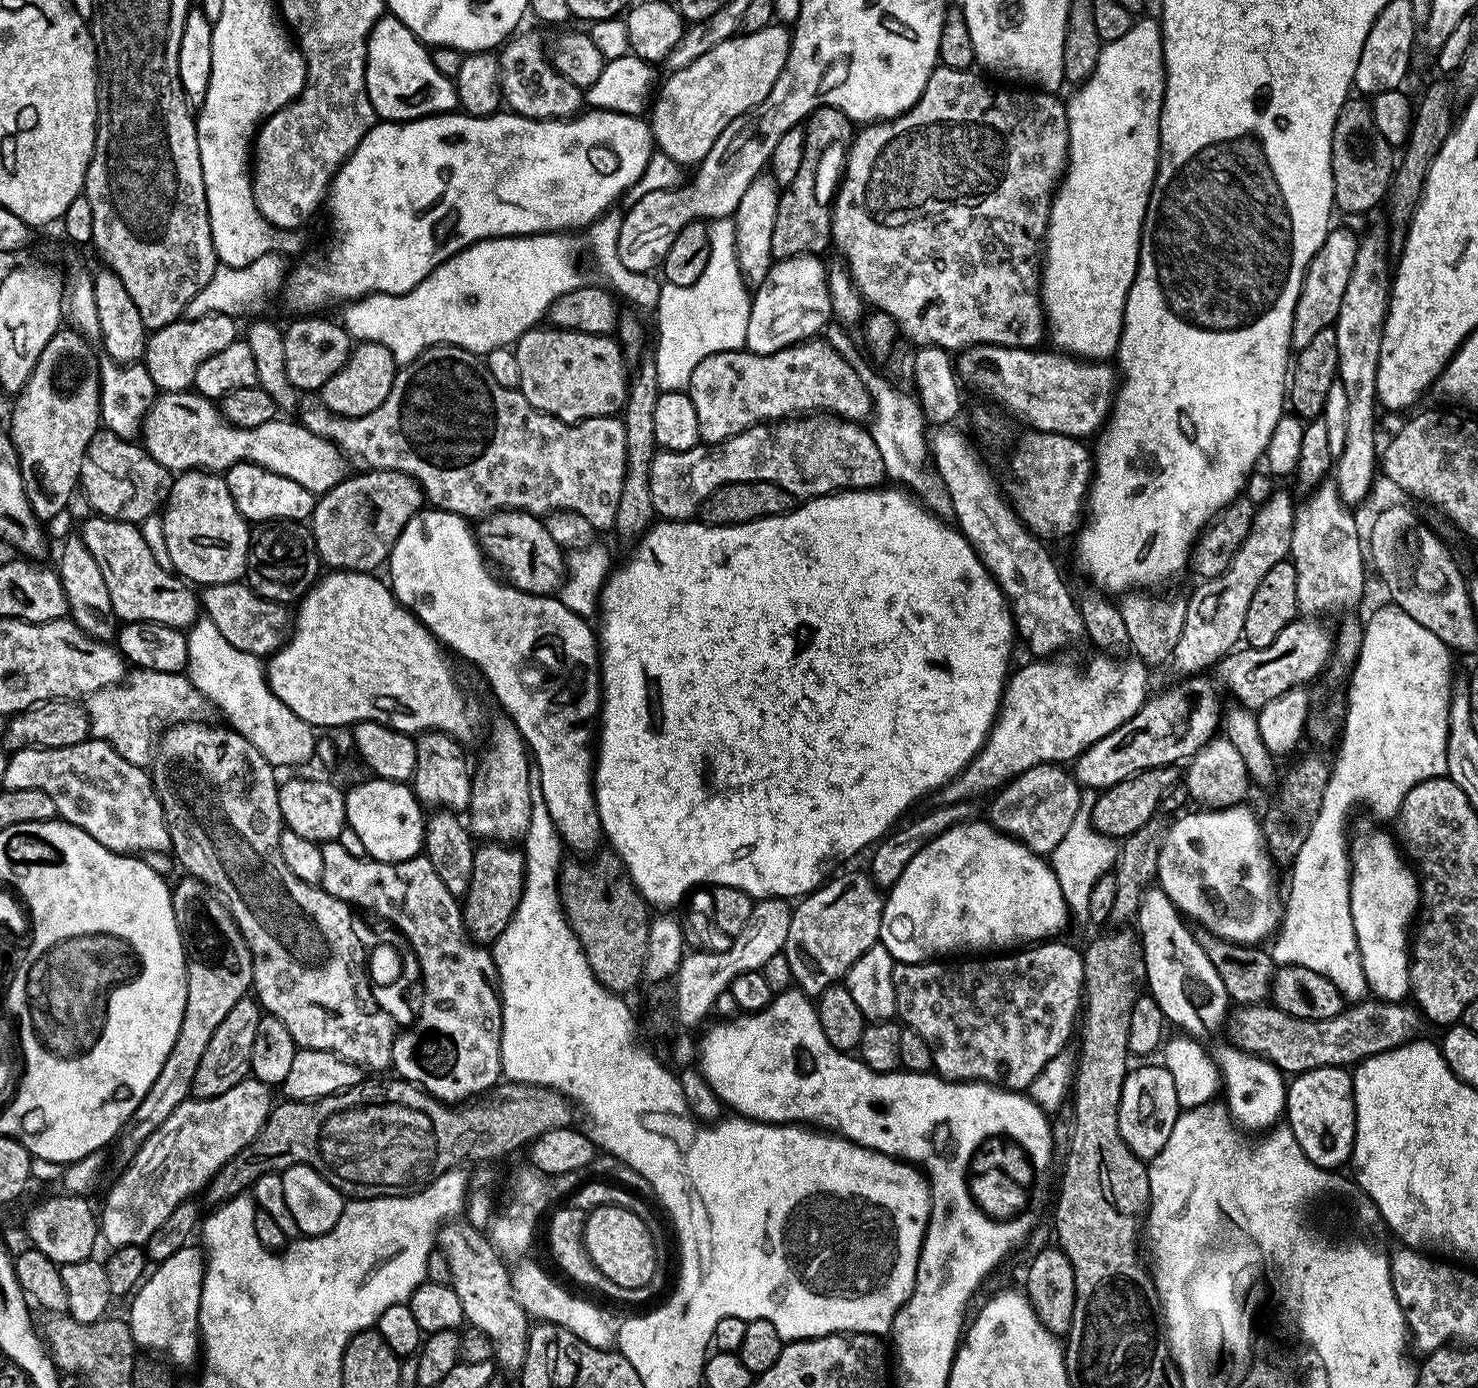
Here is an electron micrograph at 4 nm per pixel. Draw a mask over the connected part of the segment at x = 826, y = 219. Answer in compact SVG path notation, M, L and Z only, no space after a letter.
M815 108L803 121L804 153L798 166L798 174L781 191L774 218L774 238L770 238L773 261L789 260L795 256L824 254L832 244L832 205L837 188L844 175L844 164L848 161L848 150L854 139L854 122L837 108Z

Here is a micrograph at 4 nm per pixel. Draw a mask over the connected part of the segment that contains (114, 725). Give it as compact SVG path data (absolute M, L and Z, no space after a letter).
M145 668L129 671L118 684L87 693L86 707L91 739L106 742L118 750L126 762L134 762L134 766L142 769L147 769L154 759L156 724L200 722L210 710L203 694L184 672L155 672Z

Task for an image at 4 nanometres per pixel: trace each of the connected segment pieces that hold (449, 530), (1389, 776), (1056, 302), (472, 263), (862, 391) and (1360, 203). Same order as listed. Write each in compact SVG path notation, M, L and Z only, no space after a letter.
M433 507L416 512L414 518L406 522L386 565L387 579L396 601L445 649L453 648L474 667L480 668L481 674L488 679L497 702L505 708L501 709L522 734L540 777L546 810L550 810L550 819L565 849L591 857L602 844L594 787L594 733L602 703L597 633L587 619L572 613L559 598L523 592L499 575L492 576L491 571L484 551L476 542L473 525L465 517Z
M1385 602L1381 608L1374 609L1372 617L1369 618L1368 624L1366 620L1363 629L1364 637L1362 638L1360 657L1356 659L1356 666L1351 669L1350 679L1346 684L1346 687L1348 687L1348 700L1346 699L1346 711L1342 717L1342 735L1338 740L1340 753L1337 754L1336 760L1334 756L1330 764L1328 781L1326 782L1326 794L1322 794L1322 810L1318 810L1318 818L1314 818L1314 826L1310 826L1310 835L1306 837L1306 842L1302 842L1302 850L1298 850L1295 860L1293 860L1290 865L1292 881L1288 884L1288 900L1286 896L1282 904L1282 919L1279 929L1274 936L1276 945L1271 945L1270 948L1272 960L1278 966L1297 964L1298 966L1306 966L1306 970L1318 970L1318 974L1330 978L1330 982L1334 982L1334 986L1338 986L1338 990L1344 995L1345 1001L1348 1002L1359 1002L1365 999L1370 992L1368 983L1366 982L1366 974L1364 973L1366 960L1361 953L1360 944L1356 940L1356 925L1358 920L1357 917L1352 917L1354 901L1352 899L1352 861L1350 859L1348 815L1350 815L1359 804L1365 804L1378 819L1389 819L1388 821L1391 821L1393 817L1399 813L1406 794L1410 794L1410 790L1414 786L1418 786L1427 780L1432 780L1436 776L1445 775L1448 719L1450 718L1450 702L1452 701L1452 685L1454 683L1454 677L1452 677L1453 653L1444 645L1442 638L1438 638L1435 634L1430 634L1430 630L1426 630L1426 626L1414 622L1414 618L1410 618L1410 614L1406 614L1406 610L1402 610L1396 604Z
M1137 19L1130 30L1126 30L1126 34L1122 34L1122 38L1118 38L1114 42L1104 44L1101 47L1100 53L1096 58L1096 65L1092 68L1092 73L1089 74L1087 80L1075 89L1076 92L1072 97L1067 97L1066 107L1068 110L1068 166L1064 169L1063 177L1050 201L1048 209L1048 231L1046 239L1042 244L1042 275L1040 278L1040 302L1044 305L1044 318L1046 321L1046 332L1052 336L1051 347L1059 350L1069 356L1074 356L1089 362L1104 362L1109 358L1115 357L1116 349L1120 347L1120 335L1122 334L1122 326L1124 325L1124 307L1126 306L1126 298L1130 286L1136 277L1136 271L1140 265L1140 231L1144 225L1144 215L1148 209L1148 196L1152 192L1152 183L1156 177L1156 164L1160 161L1160 107L1164 101L1164 47L1162 46L1162 34L1160 33L1159 23L1155 19L1140 20Z
M537 234L534 236L498 236L495 240L480 240L477 244L471 244L468 248L463 248L460 253L450 257L446 262L437 264L434 271L421 284L414 286L414 290L410 290L406 294L391 296L381 292L373 292L370 296L363 296L360 300L351 301L345 307L348 309L345 310L344 317L342 317L343 326L352 335L353 341L378 342L382 346L386 346L386 350L390 350L390 354L394 354L397 365L400 366L410 363L414 358L418 358L418 354L422 354L426 349L439 344L453 344L477 354L487 354L495 348L507 348L515 345L523 332L528 332L531 328L537 327L545 319L548 307L555 300L562 298L562 294L581 287L580 268L576 265L576 248L567 240L568 238L564 234Z
M813 338L803 344L791 344L773 356L759 356L757 352L719 352L702 358L690 374L687 389L690 402L694 402L694 414L698 414L698 434L703 443L711 446L720 444L732 436L742 434L755 424L799 418L809 414L835 414L844 420L864 422L873 415L870 394L863 385L858 371L846 357L831 347L827 339Z
M1350 98L1344 103L1332 131L1332 177L1334 204L1344 212L1368 212L1383 201L1390 191L1394 171L1394 148L1374 126L1372 109L1364 98Z

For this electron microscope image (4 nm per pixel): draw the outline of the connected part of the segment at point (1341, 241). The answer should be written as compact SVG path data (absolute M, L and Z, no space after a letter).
M1333 227L1314 254L1304 275L1302 290L1298 294L1298 306L1294 310L1293 349L1306 347L1322 330L1335 325L1338 310L1342 306L1342 294L1346 294L1346 284L1350 282L1350 272L1354 270L1357 243L1358 236L1350 229Z

